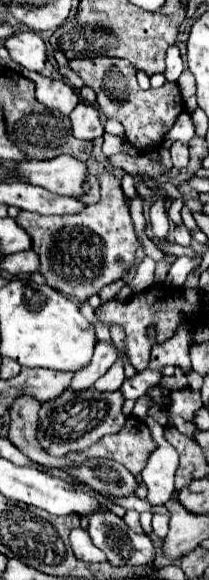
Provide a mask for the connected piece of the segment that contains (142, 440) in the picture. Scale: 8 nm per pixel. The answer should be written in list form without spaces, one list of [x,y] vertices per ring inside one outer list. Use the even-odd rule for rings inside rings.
[[[129,415],[121,431],[101,437],[95,445],[85,451],[69,453],[67,459],[71,463],[81,463],[89,457],[107,457],[121,465],[125,465],[131,473],[138,475],[144,469],[149,455],[155,450],[156,444],[151,439],[150,431],[143,421]]]

